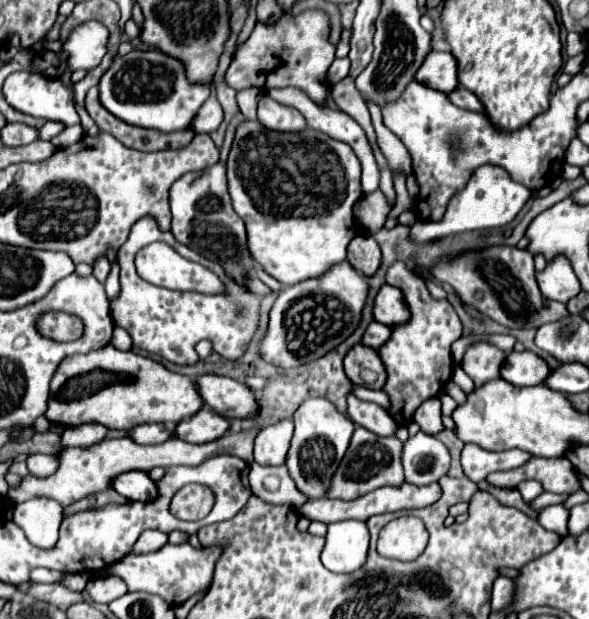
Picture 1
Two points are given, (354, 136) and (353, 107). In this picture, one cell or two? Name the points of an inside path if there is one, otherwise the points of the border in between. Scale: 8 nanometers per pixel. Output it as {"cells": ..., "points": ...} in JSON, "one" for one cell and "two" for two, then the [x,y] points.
{"cells":"two","points":[[338,108],[340,111],[350,115],[352,119],[355,119],[358,125],[362,126],[379,167]]}

